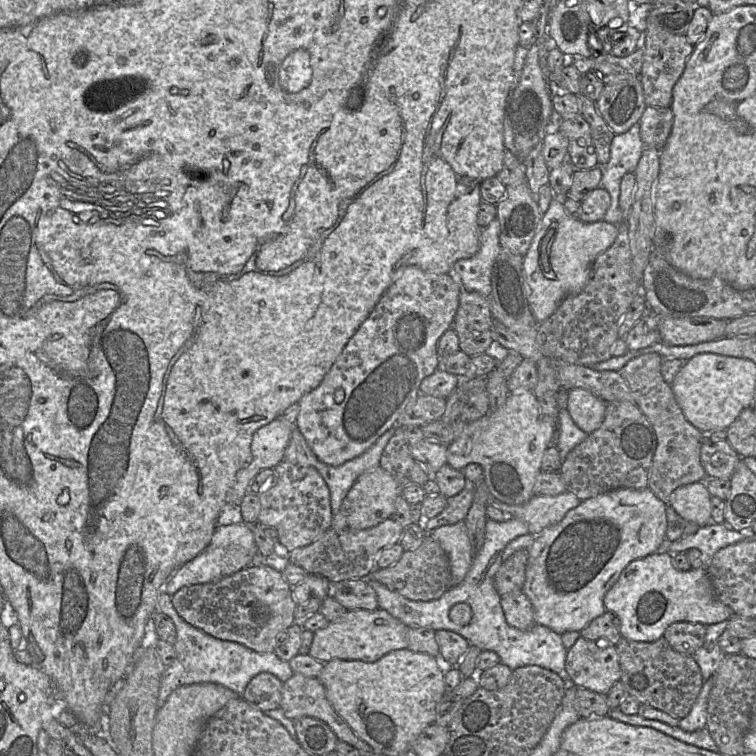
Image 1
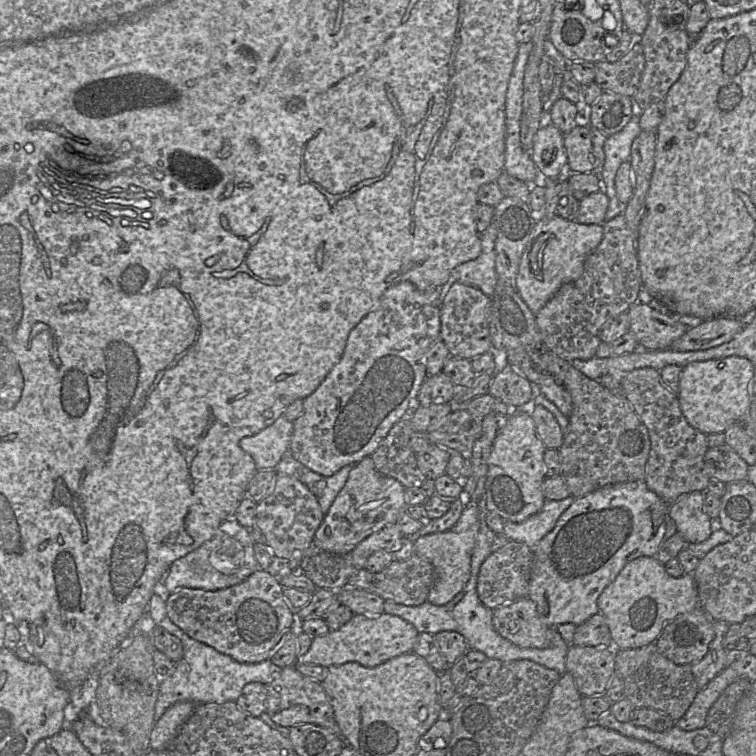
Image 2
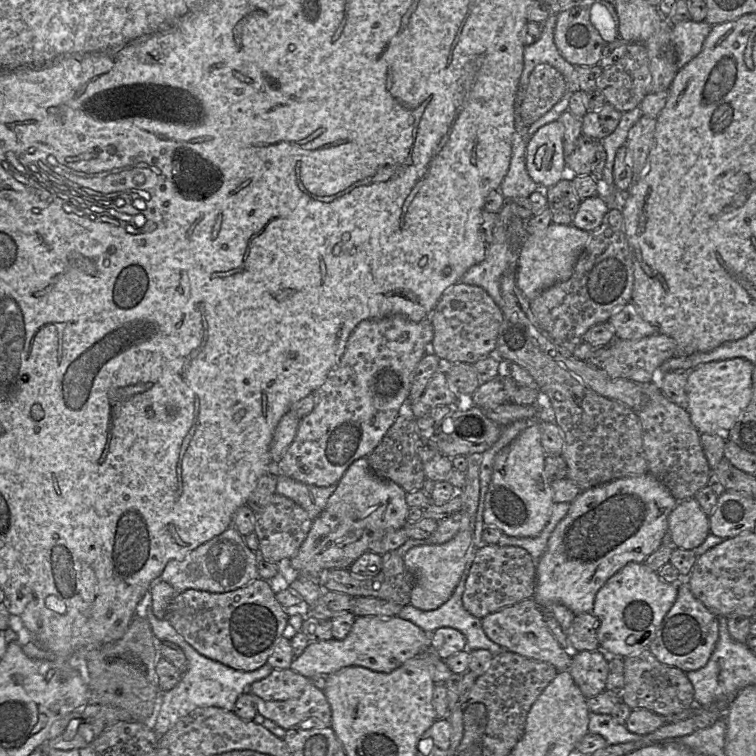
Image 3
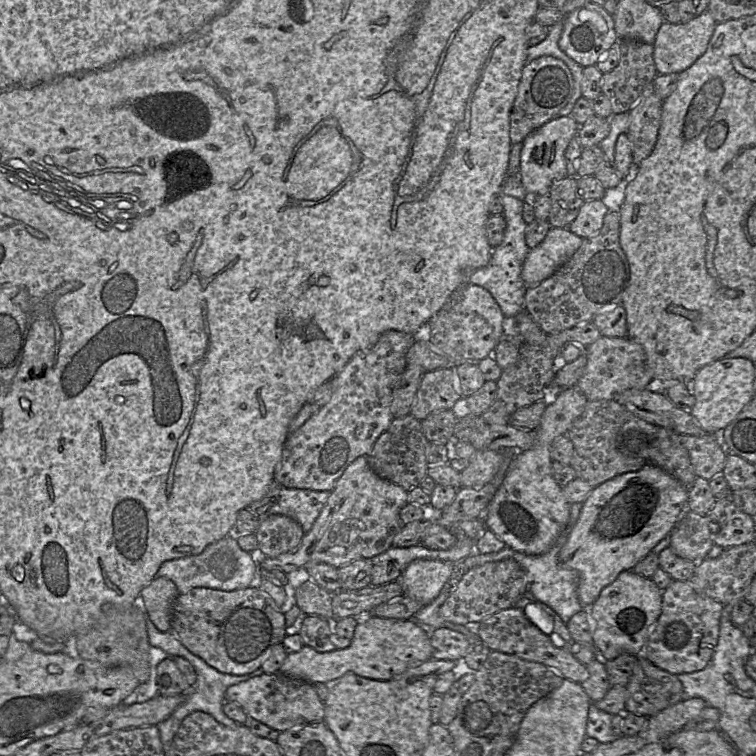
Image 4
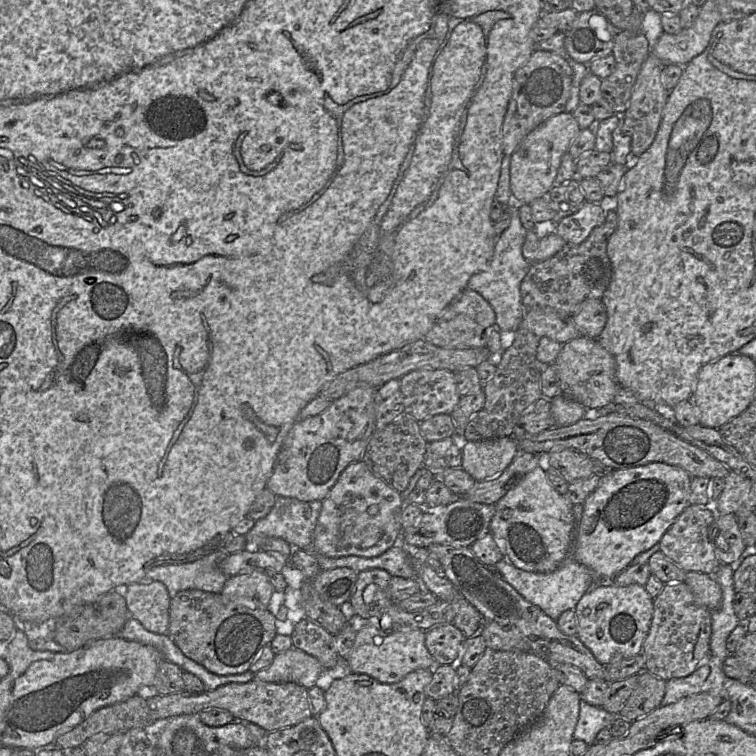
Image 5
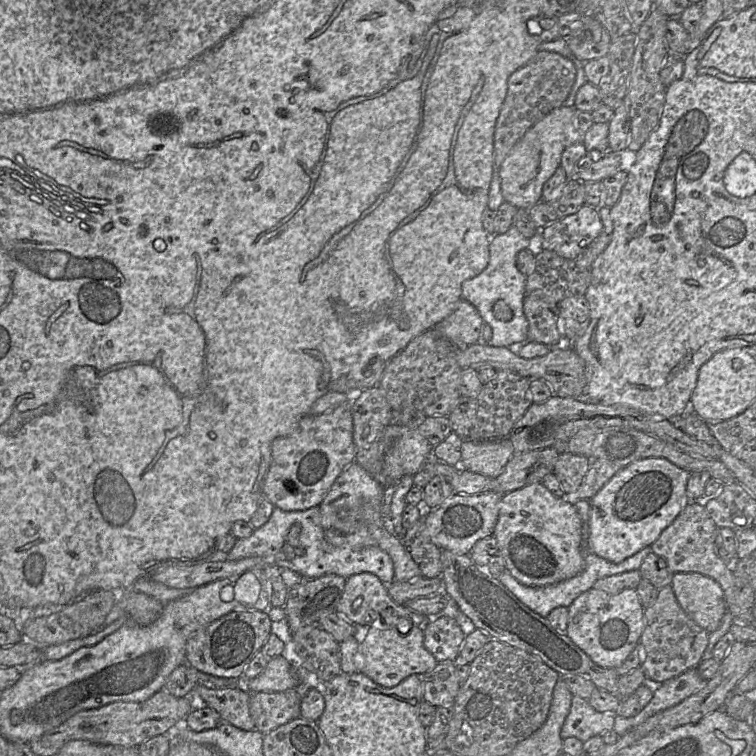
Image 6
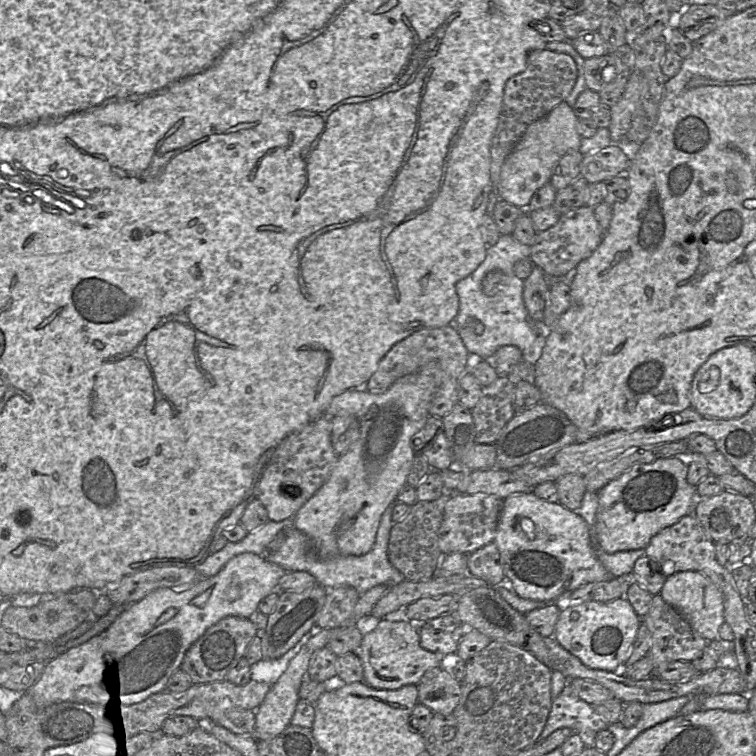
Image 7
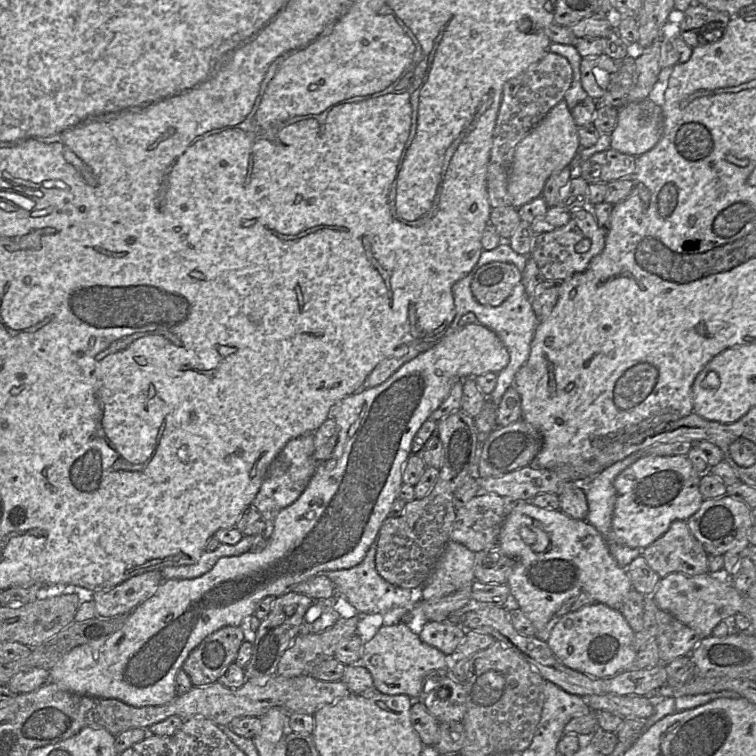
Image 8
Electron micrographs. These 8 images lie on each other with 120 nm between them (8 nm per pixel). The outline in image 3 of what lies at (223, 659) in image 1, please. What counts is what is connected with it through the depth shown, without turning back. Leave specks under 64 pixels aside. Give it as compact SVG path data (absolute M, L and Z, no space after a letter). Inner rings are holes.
M151 605L147 607L146 619L156 641L169 641L176 644L182 649L188 662L187 670L182 674L178 684L171 690L163 692L159 699L157 712L152 720L152 729L157 736L157 740L180 719L198 707L218 707L233 711L237 698L243 692L247 692L253 682L267 677L273 671L273 668L267 663L254 671L239 671L201 655L178 634L167 619L156 618Z

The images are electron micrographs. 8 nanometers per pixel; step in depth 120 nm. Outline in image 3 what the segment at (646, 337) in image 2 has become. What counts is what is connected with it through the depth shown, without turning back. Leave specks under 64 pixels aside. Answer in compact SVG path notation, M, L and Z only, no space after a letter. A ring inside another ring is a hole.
M628 303L616 311L608 320L617 339L638 340L658 334L658 329L647 322L633 303Z

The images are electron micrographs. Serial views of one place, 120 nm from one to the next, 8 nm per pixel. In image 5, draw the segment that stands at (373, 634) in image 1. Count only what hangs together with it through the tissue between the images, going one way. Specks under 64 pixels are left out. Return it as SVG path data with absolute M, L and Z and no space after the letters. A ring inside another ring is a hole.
M371 616L367 621L367 624L356 632L352 651L346 660L352 673L366 674L380 683L392 684L399 682L415 670L435 667L436 661L425 645L426 632L424 630L402 625L393 625L393 629L383 630L377 616ZM291 648L275 654L272 663L254 673L253 679L269 683L293 682L309 689L316 685L323 670L315 657Z

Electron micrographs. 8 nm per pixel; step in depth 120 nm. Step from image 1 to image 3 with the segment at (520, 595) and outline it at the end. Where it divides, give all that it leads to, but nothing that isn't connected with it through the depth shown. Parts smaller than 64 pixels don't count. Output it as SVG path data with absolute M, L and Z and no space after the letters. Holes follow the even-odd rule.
M535 599L522 600L488 614L481 620L487 637L504 649L530 659L550 663L558 672L568 670L572 651L563 648L555 639L545 622L543 609Z

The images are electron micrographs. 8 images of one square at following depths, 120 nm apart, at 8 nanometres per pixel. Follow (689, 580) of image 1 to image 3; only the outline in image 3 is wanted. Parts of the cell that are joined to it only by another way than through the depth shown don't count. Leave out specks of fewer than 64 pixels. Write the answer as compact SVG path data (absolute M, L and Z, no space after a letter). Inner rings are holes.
M643 562L627 563L596 594L591 613L599 620L598 649L621 657L637 655L648 649L657 628L675 602L677 593L677 584L664 582L657 571L652 571ZM629 636L636 637L635 644L626 643Z

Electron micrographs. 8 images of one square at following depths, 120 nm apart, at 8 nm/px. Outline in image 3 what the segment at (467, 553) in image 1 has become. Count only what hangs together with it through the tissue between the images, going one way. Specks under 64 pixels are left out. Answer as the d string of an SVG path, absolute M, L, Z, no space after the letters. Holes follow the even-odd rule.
M481 453L467 456L468 467L463 488L459 490L462 499L463 517L459 532L443 544L414 546L404 555L404 566L415 579L411 590L410 604L422 611L435 610L448 601L458 585L466 564L466 554L473 543L476 513L480 497L480 465Z

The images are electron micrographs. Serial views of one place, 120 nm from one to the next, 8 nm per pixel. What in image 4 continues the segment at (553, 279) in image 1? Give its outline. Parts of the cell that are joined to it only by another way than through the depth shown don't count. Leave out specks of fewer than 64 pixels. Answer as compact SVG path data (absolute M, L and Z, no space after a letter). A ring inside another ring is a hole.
M551 227L544 240L529 250L521 276L528 287L535 287L566 263L582 245L583 238L568 228Z

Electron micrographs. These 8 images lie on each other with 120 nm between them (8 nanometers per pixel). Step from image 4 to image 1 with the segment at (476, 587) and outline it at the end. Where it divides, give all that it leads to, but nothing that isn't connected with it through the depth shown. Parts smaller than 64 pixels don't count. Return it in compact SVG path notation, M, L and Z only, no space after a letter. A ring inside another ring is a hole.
M522 549L504 560L494 576L494 586L500 596L523 591L528 562L528 550Z

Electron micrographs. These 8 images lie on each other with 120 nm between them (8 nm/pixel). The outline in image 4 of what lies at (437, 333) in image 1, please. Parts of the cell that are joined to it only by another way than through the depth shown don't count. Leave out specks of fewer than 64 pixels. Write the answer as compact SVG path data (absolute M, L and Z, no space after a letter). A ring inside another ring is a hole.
M387 330L382 333L377 342L370 348L356 353L349 362L341 369L330 381L333 386L333 393L330 400L321 406L302 426L296 431L290 433L284 443L281 459L278 462L275 472L274 481L285 488L309 489L315 491L332 491L335 481L343 474L346 467L357 457L366 456L372 449L377 438L389 427L394 419L390 411L392 400L392 390L398 382L401 374L407 367L406 354L409 348L413 345L417 335L408 334L396 330Z

